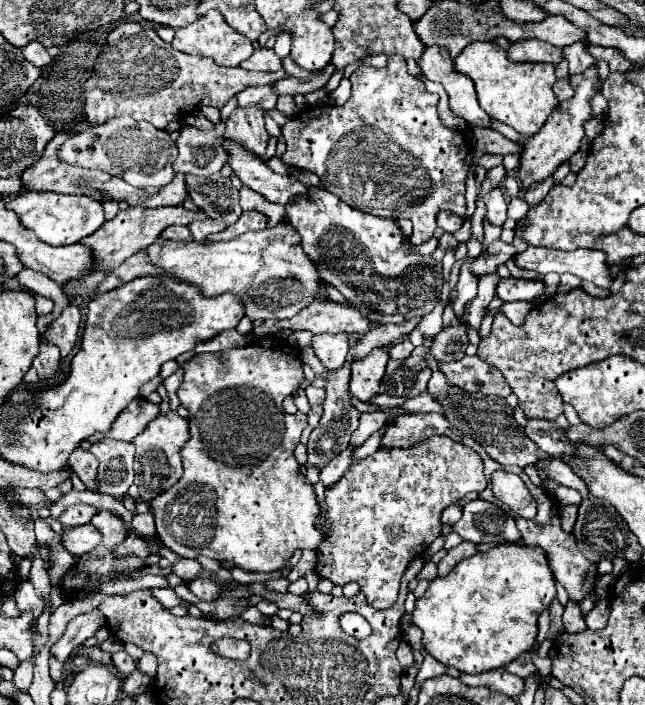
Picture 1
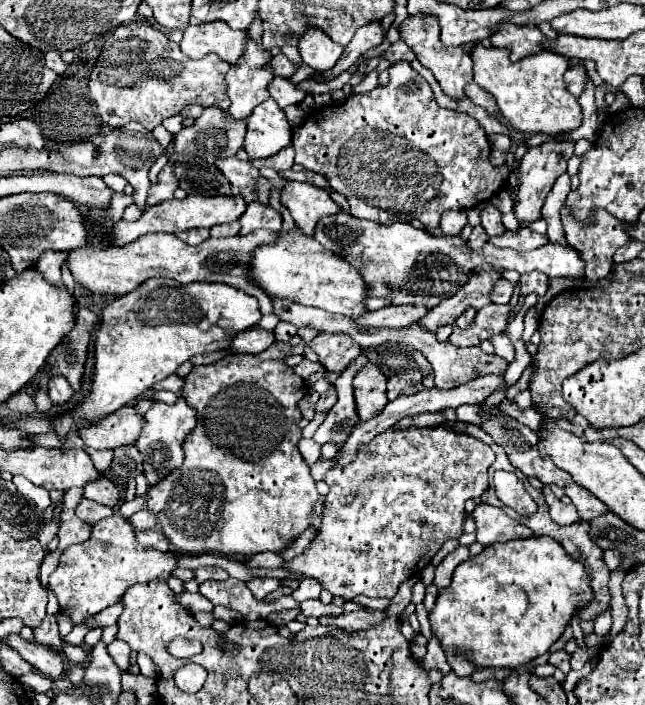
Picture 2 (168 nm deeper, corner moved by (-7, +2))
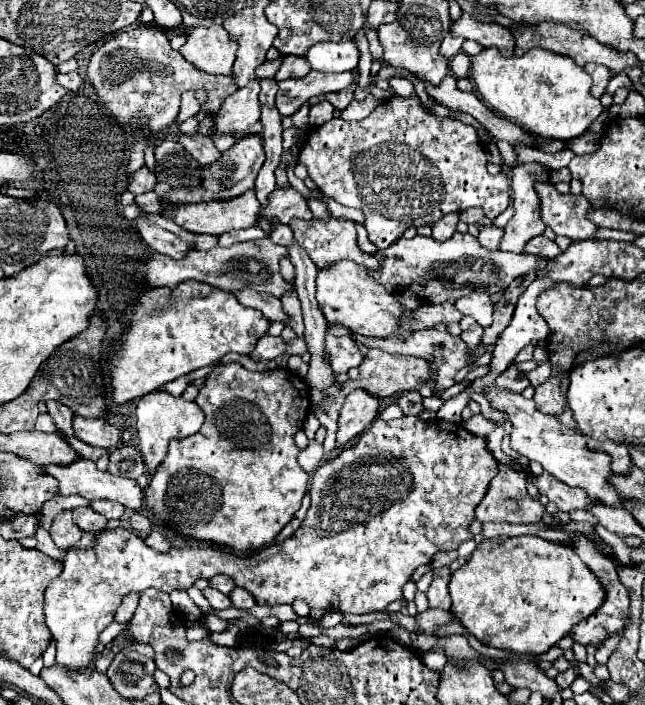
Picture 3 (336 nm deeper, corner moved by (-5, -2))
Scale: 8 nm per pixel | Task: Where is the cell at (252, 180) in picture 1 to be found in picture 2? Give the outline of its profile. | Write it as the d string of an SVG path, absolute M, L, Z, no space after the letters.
M290 181L282 189L282 203L290 209L296 227L302 229L308 237L314 235L314 229L322 217L336 215L340 211L340 207L330 199L326 191L298 181Z

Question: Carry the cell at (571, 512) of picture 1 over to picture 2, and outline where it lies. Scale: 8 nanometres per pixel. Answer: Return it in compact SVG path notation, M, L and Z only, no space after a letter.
M576 483L568 485L566 495L572 499L572 503L576 505L576 509L578 509L578 513L580 513L580 517L582 517L584 521L590 521L590 519L594 519L594 517L604 515L604 513L610 511L610 509L608 509L600 499L596 499L588 489L584 489L584 487L576 485Z

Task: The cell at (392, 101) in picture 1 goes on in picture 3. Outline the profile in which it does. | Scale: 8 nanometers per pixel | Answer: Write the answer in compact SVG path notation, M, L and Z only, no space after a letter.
M394 95L386 103L380 103L362 121L348 123L344 119L330 119L320 127L312 127L306 141L302 143L298 163L306 165L308 177L324 195L336 199L342 205L364 211L364 227L368 231L368 239L378 249L386 249L408 227L434 225L434 221L442 219L450 211L482 207L486 217L494 219L510 205L510 181L506 173L488 173L488 159L478 131L454 117L436 117L428 113L420 105L418 95Z

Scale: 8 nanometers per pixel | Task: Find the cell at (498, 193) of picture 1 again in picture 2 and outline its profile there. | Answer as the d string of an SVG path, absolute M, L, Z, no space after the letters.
M486 201L484 205L486 205L486 207L484 207L484 211L480 213L480 217L482 217L482 227L484 227L486 235L488 235L488 237L502 235L502 233L506 231L504 225L502 225L502 213L500 213L490 201Z

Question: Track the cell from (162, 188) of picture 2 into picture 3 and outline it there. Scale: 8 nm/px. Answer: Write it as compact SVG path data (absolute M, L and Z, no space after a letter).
M142 167L138 169L136 173L132 173L132 181L130 181L130 191L134 195L142 195L142 193L148 193L152 191L156 185L156 177L154 173L148 169L148 167Z

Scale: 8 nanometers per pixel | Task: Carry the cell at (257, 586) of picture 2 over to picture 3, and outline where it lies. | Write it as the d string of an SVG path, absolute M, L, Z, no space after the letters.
M234 587L234 589L232 589L232 593L230 593L230 597L232 597L234 607L238 607L238 609L250 609L250 607L254 607L254 605L256 605L254 595L252 595L250 591L242 589L242 587Z

